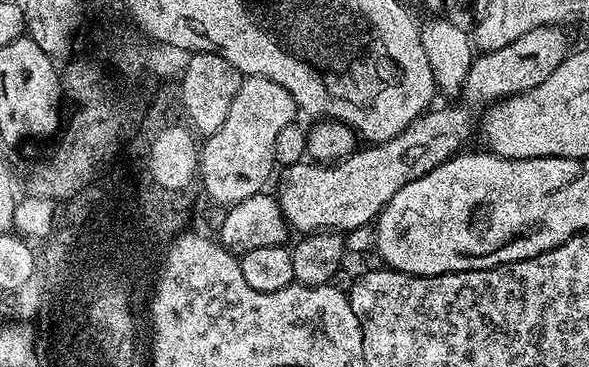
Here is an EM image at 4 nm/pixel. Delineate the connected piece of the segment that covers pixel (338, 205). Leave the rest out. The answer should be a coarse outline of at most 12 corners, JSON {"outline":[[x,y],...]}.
{"outline":[[464,104],[330,164],[283,169],[296,234],[369,225],[465,147]]}

